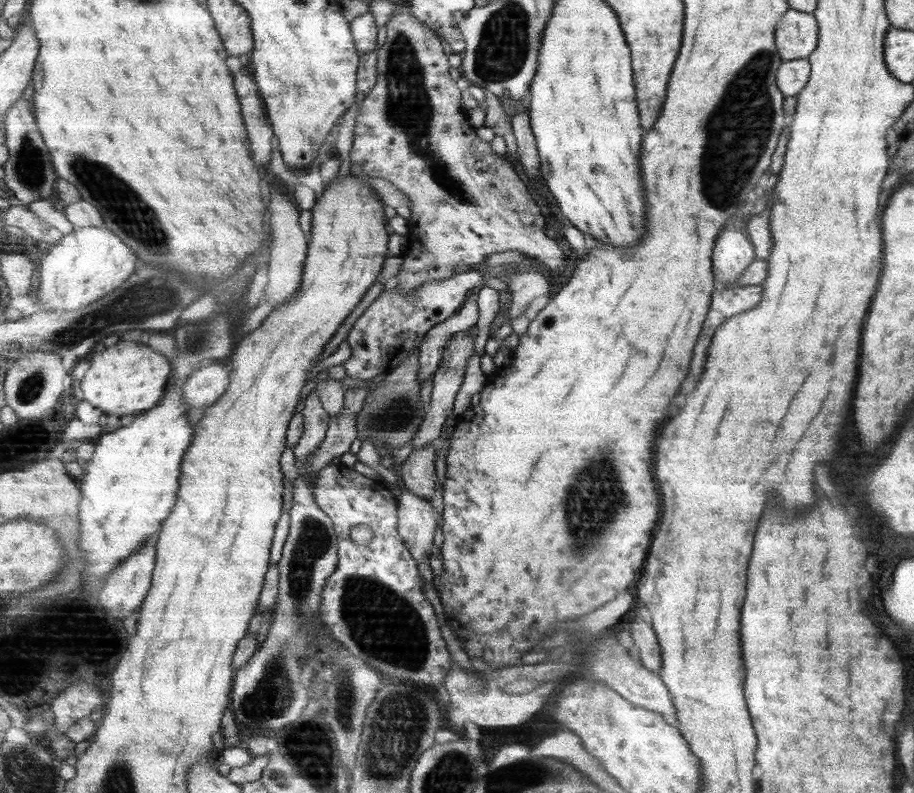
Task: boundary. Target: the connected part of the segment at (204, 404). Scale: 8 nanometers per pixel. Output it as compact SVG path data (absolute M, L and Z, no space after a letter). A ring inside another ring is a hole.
M220 362L201 367L185 381L184 400L195 409L206 410L220 400L231 381L230 371Z

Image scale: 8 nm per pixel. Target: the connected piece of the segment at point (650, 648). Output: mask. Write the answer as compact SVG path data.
M636 613L629 626L634 644L640 650L642 663L653 672L661 672L664 663L662 646L653 622L647 622Z

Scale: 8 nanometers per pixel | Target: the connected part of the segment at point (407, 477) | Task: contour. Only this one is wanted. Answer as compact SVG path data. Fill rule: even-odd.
M439 441L415 450L402 464L399 477L400 486L404 491L417 494L425 500L431 500L435 496L435 487L437 487L435 454L438 446L440 446Z

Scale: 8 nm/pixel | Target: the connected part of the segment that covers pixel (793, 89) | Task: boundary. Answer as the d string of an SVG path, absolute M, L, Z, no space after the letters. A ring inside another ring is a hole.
M806 59L781 61L775 75L775 84L779 92L786 96L796 96L806 85L810 66Z

